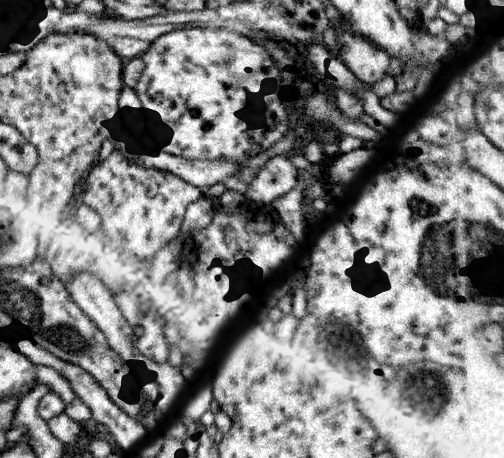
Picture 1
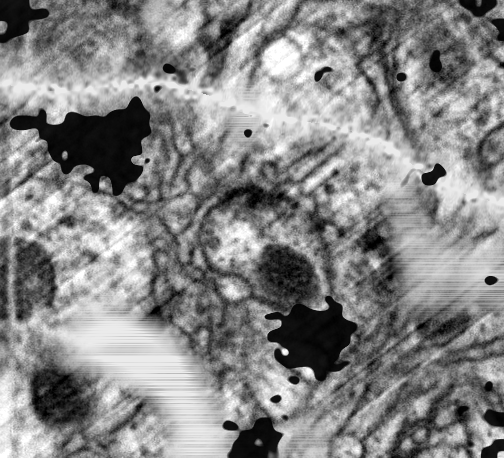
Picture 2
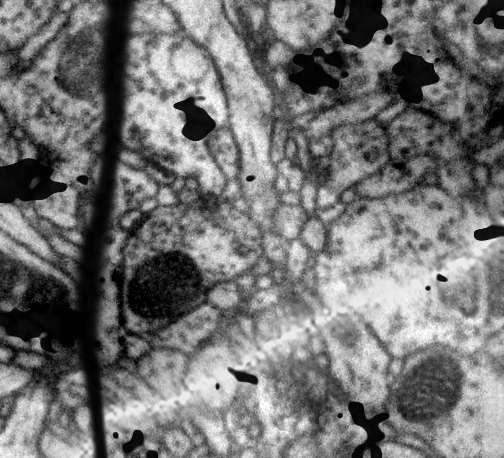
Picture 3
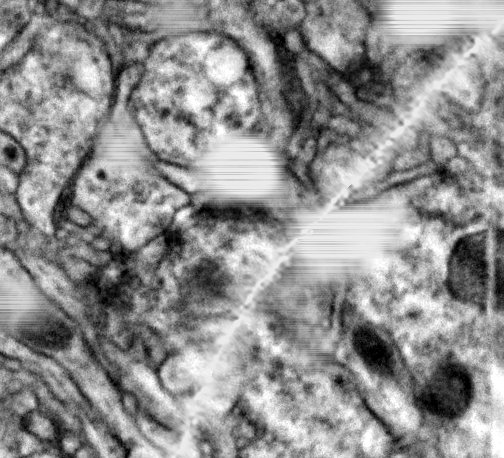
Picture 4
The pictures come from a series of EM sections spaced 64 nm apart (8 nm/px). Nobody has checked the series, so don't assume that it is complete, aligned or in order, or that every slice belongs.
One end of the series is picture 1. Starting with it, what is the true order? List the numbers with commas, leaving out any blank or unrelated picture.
1, 4, 2, 3

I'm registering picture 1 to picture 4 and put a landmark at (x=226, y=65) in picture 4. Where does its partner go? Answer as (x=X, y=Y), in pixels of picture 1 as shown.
(x=238, y=63)

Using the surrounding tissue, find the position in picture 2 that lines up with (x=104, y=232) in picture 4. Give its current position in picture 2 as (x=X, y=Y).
(x=384, y=221)

